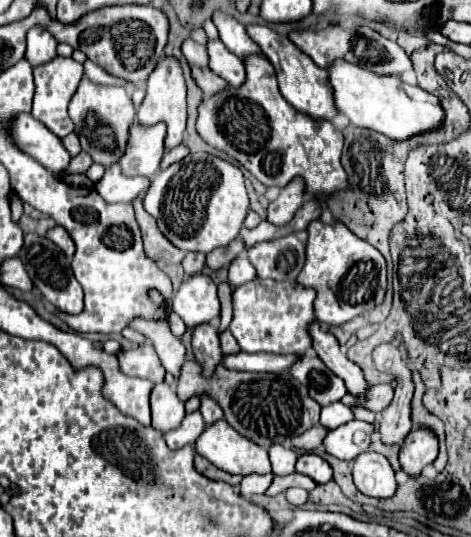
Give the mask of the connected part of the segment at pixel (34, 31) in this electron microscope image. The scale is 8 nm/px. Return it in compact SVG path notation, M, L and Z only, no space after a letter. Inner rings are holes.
M34 26L28 30L28 48L26 48L26 60L32 66L50 62L56 56L56 38L42 26Z

